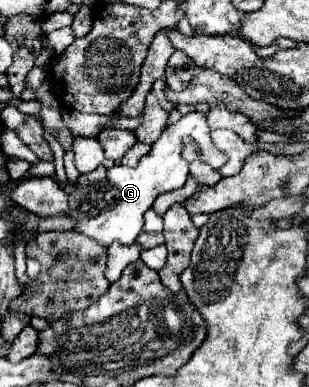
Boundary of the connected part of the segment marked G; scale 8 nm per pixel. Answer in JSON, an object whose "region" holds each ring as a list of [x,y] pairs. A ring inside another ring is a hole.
{"region":[[[191,111],[183,115],[177,123],[169,125],[159,141],[153,143],[153,149],[147,157],[141,159],[141,163],[135,169],[115,165],[107,169],[107,181],[95,181],[87,185],[75,185],[75,189],[69,193],[71,209],[67,211],[67,217],[75,221],[75,231],[87,233],[89,237],[95,237],[99,245],[109,247],[113,241],[121,245],[131,245],[143,231],[143,215],[147,209],[151,209],[153,201],[167,191],[179,189],[187,181],[187,161],[183,159],[183,139],[191,137],[195,143],[199,143],[201,149],[201,161],[209,163],[211,167],[219,169],[225,165],[227,157],[211,143],[211,129],[207,125],[207,119],[199,111]]]}

